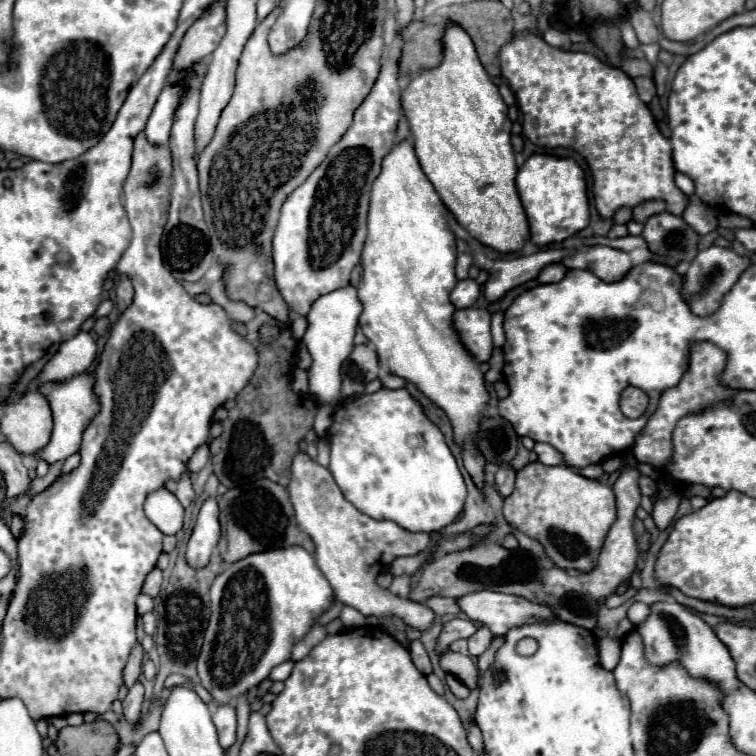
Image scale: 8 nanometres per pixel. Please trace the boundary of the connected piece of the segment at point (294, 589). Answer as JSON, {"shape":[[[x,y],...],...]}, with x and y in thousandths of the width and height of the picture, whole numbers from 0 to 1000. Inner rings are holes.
{"shape":[[[398,722],[340,730],[324,741],[308,743],[298,757],[292,757],[279,775],[279,817],[266,868],[261,873],[266,905],[279,915],[284,931],[300,931],[316,918],[343,907],[356,894],[361,881],[385,870],[388,852],[411,833],[417,817],[435,807],[440,796],[443,788],[438,772],[430,762],[425,762],[414,733]]]}

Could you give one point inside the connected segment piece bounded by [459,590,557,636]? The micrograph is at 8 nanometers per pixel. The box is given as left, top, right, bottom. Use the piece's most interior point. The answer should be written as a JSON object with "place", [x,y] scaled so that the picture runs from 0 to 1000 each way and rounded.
{"place":[660,810]}

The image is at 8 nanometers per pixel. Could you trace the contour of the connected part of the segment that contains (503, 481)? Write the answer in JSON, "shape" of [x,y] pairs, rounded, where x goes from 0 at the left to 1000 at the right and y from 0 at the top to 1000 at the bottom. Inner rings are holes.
{"shape":[[[660,619],[655,627],[655,640],[663,656],[673,656],[679,651],[679,640],[681,640],[681,622],[679,619]]]}

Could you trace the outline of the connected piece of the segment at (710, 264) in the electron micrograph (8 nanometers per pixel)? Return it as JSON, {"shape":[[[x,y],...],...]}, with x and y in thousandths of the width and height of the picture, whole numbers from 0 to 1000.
{"shape":[[[938,325],[938,328],[927,331],[919,339],[919,344],[914,347],[914,354],[909,357],[909,362],[903,365],[903,394],[909,397],[917,415],[922,415],[922,418],[943,415],[951,407],[956,392],[972,378],[972,373],[978,370],[978,365],[983,362],[983,357],[991,349],[993,349],[991,339],[978,339],[964,328]]]}

